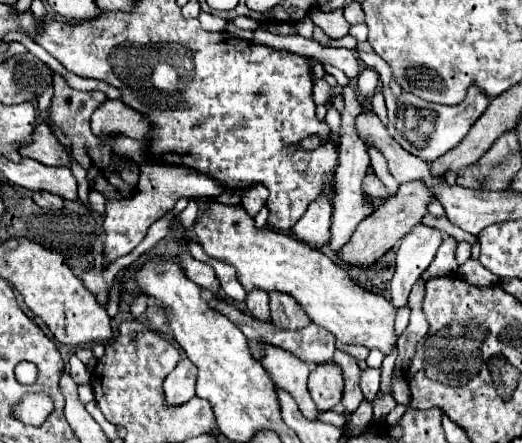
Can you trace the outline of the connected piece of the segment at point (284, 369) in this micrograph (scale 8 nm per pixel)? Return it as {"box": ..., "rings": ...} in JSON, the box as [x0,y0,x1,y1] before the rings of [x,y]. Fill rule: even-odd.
{"box":[262,344,318,420],"rings":[[[264,344],[262,352],[264,352],[262,366],[268,372],[268,376],[272,378],[272,382],[276,384],[276,388],[288,392],[296,400],[300,412],[306,418],[314,420],[318,410],[306,388],[308,374],[310,374],[308,364],[302,362],[300,358],[296,358],[292,352],[272,346],[272,344]]]}

